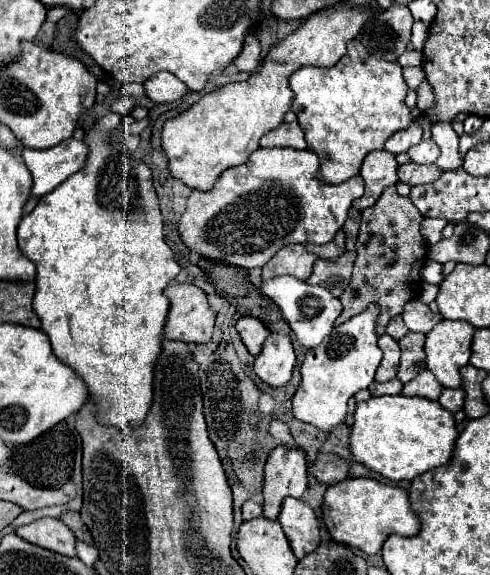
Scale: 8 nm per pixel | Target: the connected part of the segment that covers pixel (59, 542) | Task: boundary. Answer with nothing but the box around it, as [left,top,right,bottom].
[17,517,77,557]

